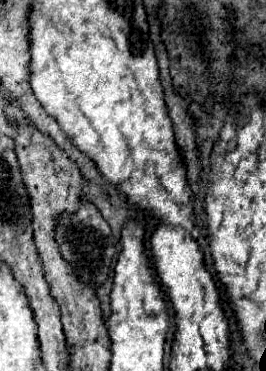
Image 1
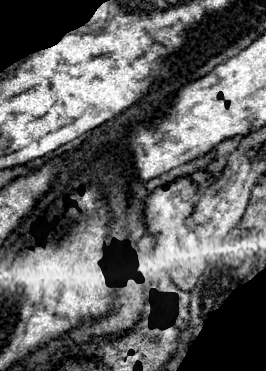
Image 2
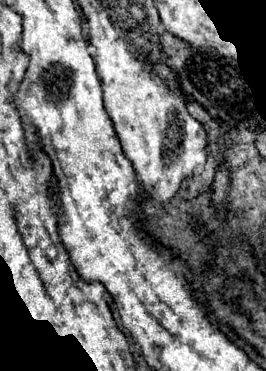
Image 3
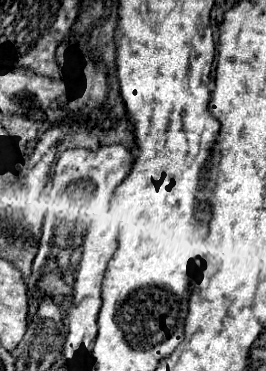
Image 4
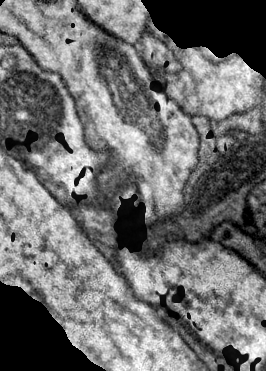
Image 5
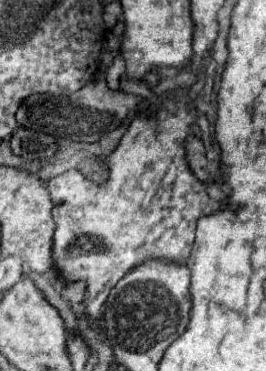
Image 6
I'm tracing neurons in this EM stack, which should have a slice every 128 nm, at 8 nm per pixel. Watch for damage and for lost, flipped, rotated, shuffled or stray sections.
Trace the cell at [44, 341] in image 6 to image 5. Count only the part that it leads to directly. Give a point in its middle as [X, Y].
[113, 5]

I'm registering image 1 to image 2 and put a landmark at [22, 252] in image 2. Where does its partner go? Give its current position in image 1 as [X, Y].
[147, 65]

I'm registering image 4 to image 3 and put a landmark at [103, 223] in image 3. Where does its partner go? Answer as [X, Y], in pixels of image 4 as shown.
[172, 169]

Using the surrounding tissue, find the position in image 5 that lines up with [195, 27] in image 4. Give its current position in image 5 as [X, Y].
[212, 337]

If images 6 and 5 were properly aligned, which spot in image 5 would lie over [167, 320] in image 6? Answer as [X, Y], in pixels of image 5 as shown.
[7, 128]

